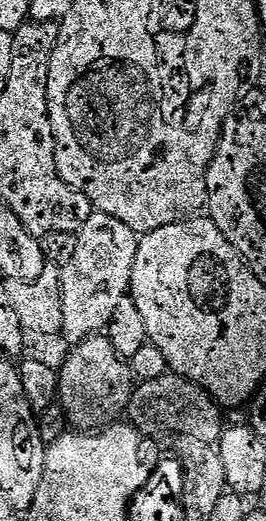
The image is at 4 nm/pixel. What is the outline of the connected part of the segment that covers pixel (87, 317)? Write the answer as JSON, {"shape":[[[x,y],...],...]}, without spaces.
{"shape":[[[95,211],[76,234],[76,257],[61,268],[64,321],[60,335],[70,345],[77,345],[109,328],[116,305],[127,298],[140,238],[139,232],[128,229],[124,221],[116,221],[116,217],[108,217],[103,211]]]}

